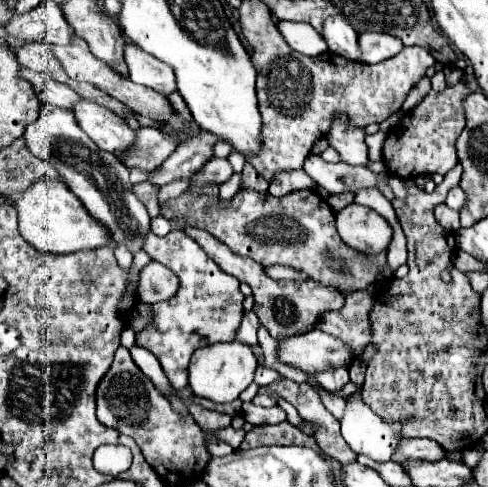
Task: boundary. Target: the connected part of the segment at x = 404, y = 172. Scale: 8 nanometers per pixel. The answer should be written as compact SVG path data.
M463 82L447 86L441 92L431 90L411 112L407 112L397 126L387 134L383 146L383 160L387 170L399 178L417 178L423 172L443 172L447 174L457 162L455 142L465 128L465 118L461 110L461 98L469 94L469 88Z

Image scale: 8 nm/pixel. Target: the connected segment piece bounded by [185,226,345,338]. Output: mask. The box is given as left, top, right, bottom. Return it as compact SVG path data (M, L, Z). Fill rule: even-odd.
M187 226L185 232L197 240L201 244L201 248L221 266L221 270L225 270L227 274L235 276L241 282L247 282L253 290L253 298L255 298L255 306L253 312L259 316L259 322L269 330L269 334L273 338L281 338L281 336L293 336L293 334L303 334L309 332L317 326L319 318L323 312L327 310L339 310L343 306L343 294L335 288L323 286L321 282L315 280L307 280L307 282L287 282L287 280L271 280L263 266L259 266L255 260L251 258L243 258L235 252L231 252L227 246L223 246L213 234L209 234L207 230L201 228L193 228Z

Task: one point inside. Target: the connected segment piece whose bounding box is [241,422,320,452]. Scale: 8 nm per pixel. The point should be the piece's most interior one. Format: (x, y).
(284, 434)

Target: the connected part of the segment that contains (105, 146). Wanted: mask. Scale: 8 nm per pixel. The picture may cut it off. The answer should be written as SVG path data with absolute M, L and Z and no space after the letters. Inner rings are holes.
M81 98L73 106L73 114L77 118L77 124L81 130L93 138L93 142L107 152L123 152L131 146L135 132L119 118L113 114L109 108L91 102L87 98Z

